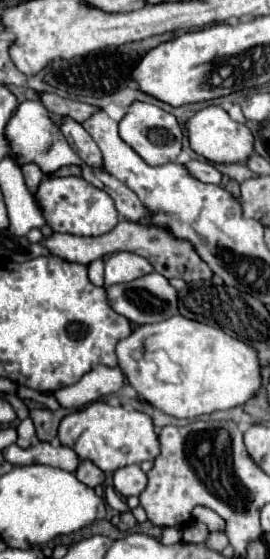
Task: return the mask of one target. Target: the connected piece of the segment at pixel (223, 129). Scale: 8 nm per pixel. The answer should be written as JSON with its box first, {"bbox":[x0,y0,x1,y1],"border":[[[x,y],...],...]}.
{"bbox":[186,105,254,163],"border":[[[210,105],[200,111],[196,111],[188,121],[186,121],[186,133],[188,141],[194,153],[202,155],[204,159],[212,163],[236,163],[236,161],[246,161],[248,155],[254,151],[252,145],[252,133],[246,125],[236,123],[230,119],[230,115],[220,107],[220,105]]]}

